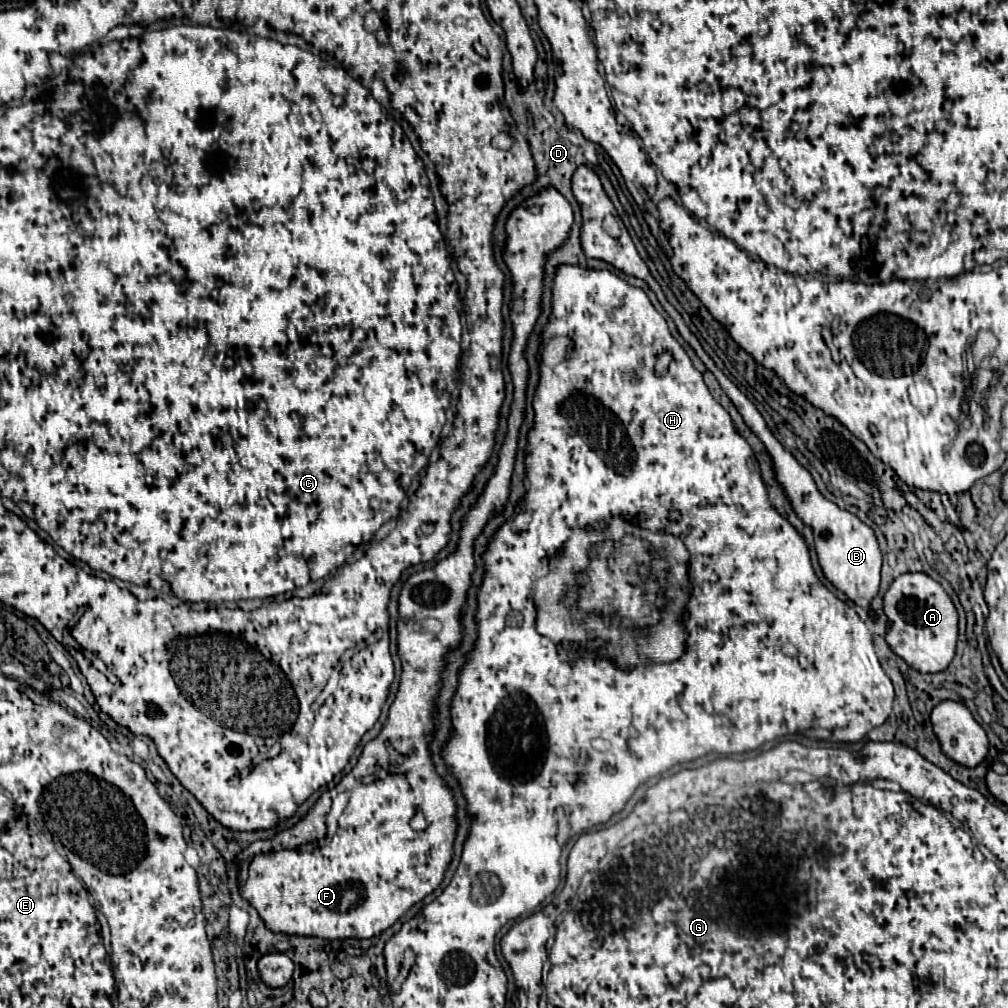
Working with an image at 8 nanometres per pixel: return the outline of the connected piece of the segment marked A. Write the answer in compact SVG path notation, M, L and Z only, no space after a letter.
M925 573L899 575L883 597L883 611L889 621L885 641L909 667L921 673L937 673L951 663L957 643L957 611L937 581Z

